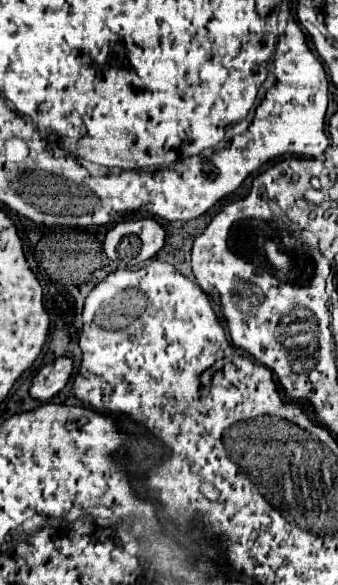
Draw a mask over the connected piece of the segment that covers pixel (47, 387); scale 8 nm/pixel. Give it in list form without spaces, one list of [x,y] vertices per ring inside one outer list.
[[[58,357],[56,361],[44,365],[36,373],[36,377],[32,379],[32,385],[30,385],[30,397],[38,399],[38,401],[48,401],[58,391],[64,389],[70,375],[72,375],[72,359]]]

